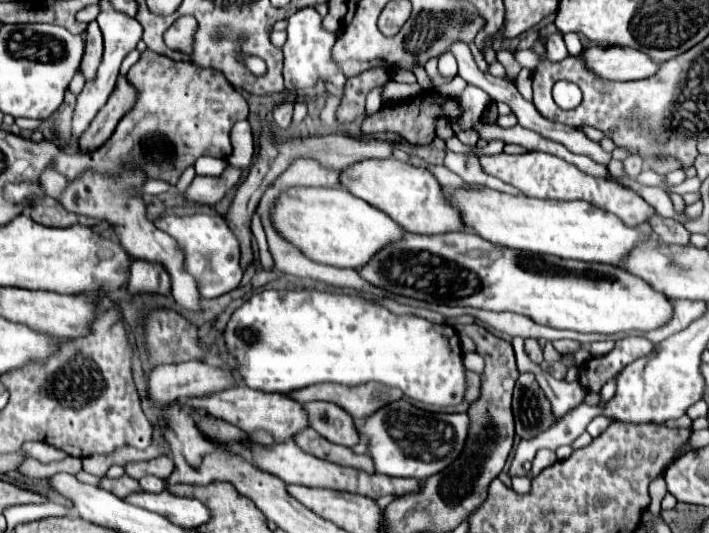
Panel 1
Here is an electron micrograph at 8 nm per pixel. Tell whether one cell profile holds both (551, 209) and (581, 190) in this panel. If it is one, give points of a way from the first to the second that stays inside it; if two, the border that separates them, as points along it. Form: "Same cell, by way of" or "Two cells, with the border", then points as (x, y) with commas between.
Two cells, with the border (520, 193), (538, 199), (582, 200), (597, 208), (601, 208), (601, 210), (615, 214), (619, 220), (623, 221), (625, 226), (639, 228)

